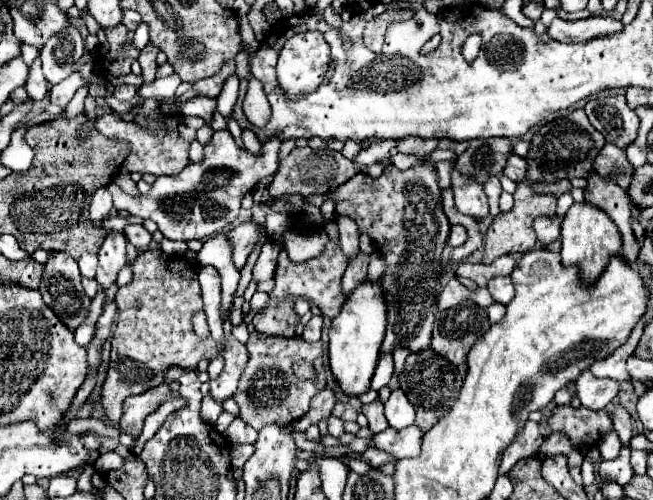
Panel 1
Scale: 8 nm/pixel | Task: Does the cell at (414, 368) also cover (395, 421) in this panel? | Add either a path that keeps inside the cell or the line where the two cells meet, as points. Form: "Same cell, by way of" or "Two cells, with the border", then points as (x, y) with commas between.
Two cells, with the border (397, 385), (404, 391), (404, 394), (407, 394), (408, 400), (410, 400), (410, 402), (416, 407), (415, 423)

